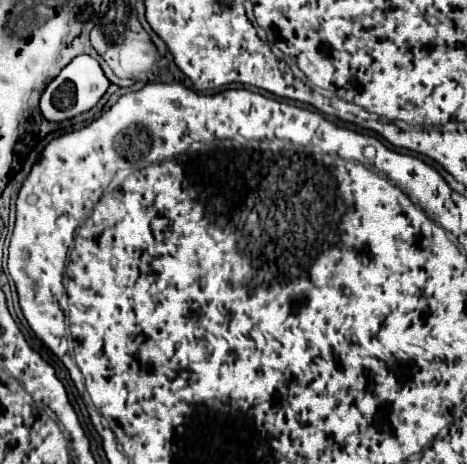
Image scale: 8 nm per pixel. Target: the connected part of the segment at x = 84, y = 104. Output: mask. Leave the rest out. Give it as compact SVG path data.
M78 55L74 57L62 71L60 75L46 87L42 99L40 99L40 109L42 115L48 121L64 121L64 119L72 119L88 109L92 109L100 97L108 91L110 81L104 75L98 59L94 59L92 55Z

